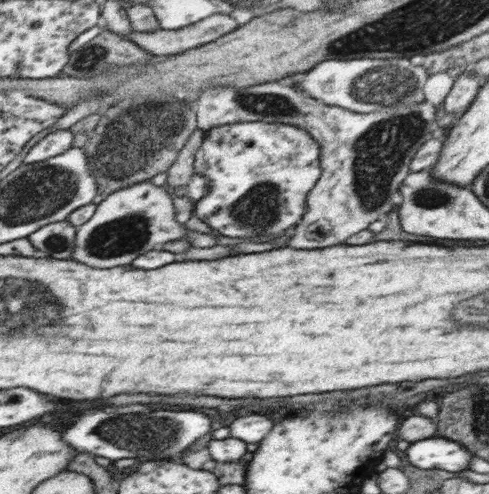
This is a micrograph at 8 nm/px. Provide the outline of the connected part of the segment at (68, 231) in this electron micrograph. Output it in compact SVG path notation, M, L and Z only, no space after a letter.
M63 220L47 224L27 237L32 246L42 252L42 256L64 260L73 253L76 231L76 226Z

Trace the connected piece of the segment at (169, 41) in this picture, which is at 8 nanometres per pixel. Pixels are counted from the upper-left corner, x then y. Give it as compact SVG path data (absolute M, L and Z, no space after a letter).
M214 14L178 30L133 31L124 38L152 56L176 55L214 42L239 26L231 15Z

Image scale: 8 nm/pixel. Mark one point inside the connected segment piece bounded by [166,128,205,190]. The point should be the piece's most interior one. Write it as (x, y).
(180, 173)

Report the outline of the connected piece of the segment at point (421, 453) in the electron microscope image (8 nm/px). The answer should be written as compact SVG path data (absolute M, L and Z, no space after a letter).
M434 436L410 443L405 454L405 462L416 468L457 473L469 468L473 455L456 441Z

